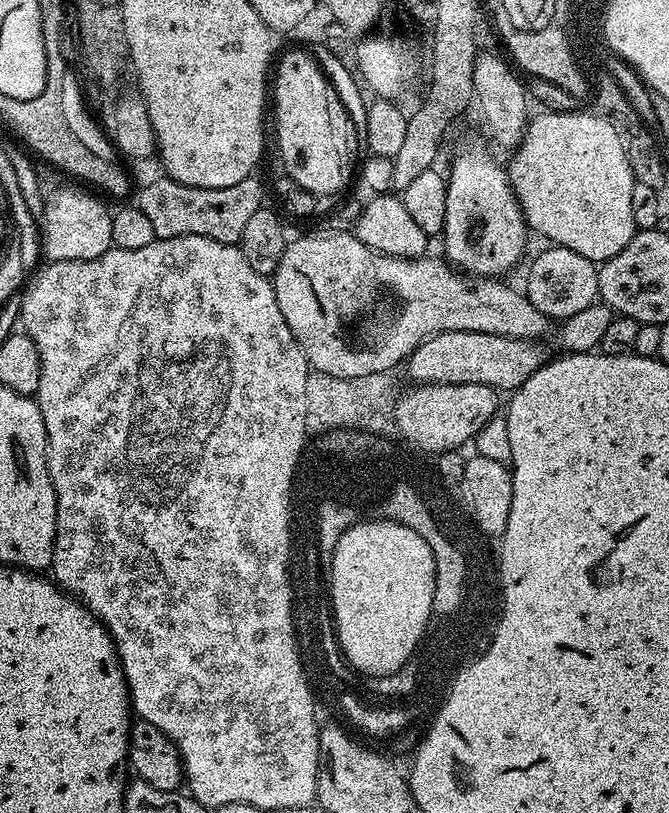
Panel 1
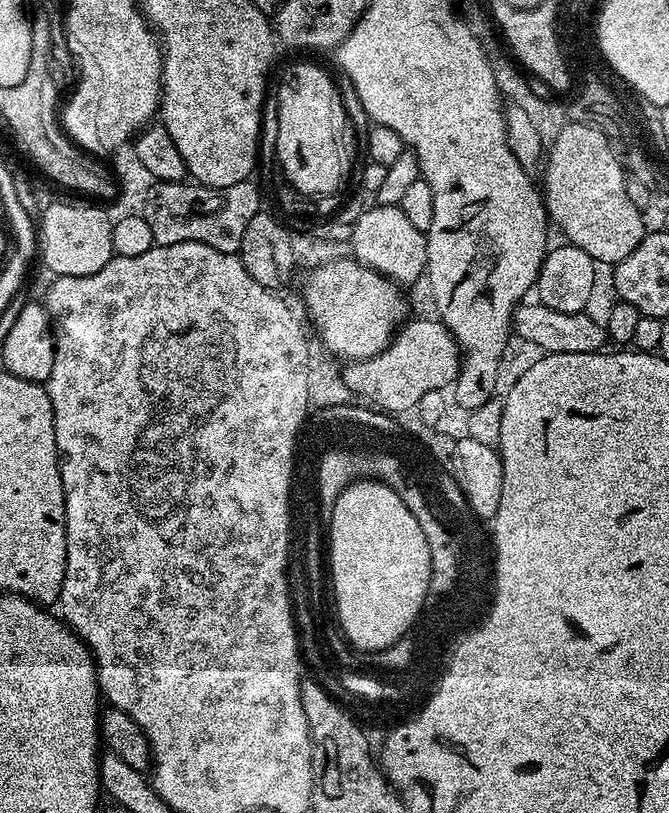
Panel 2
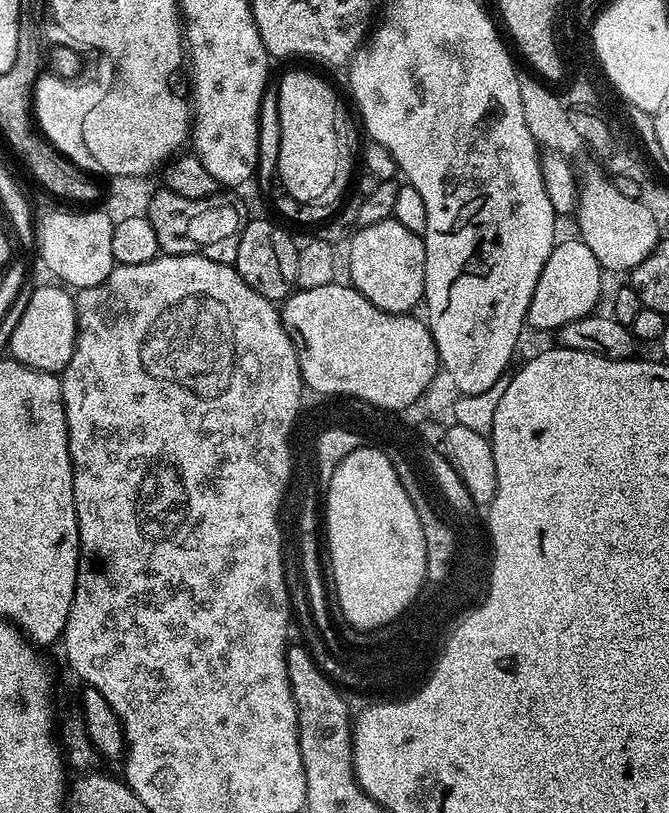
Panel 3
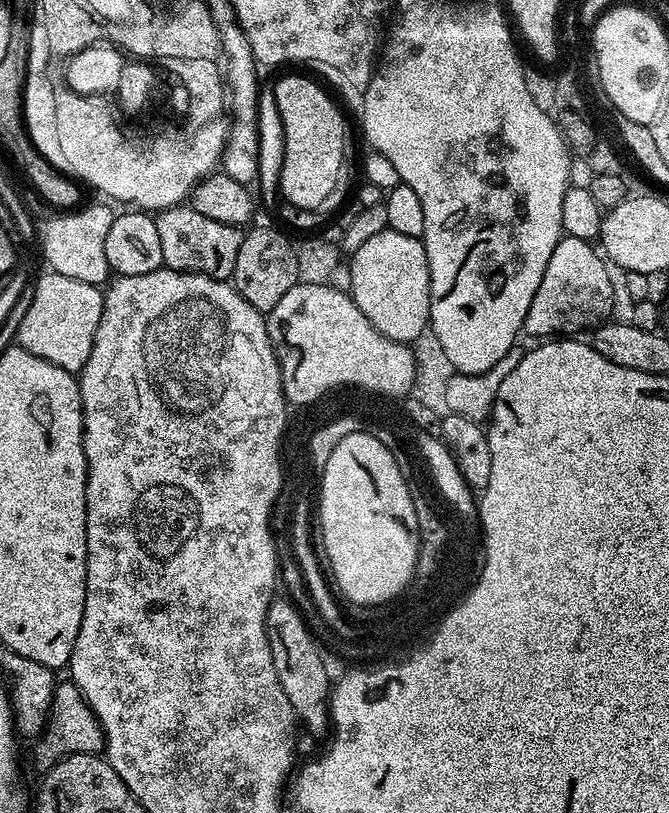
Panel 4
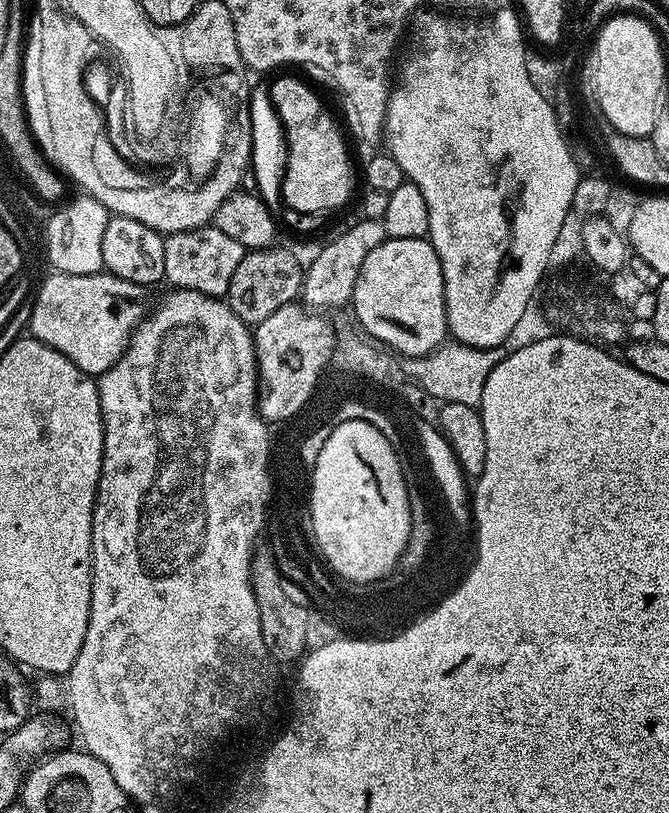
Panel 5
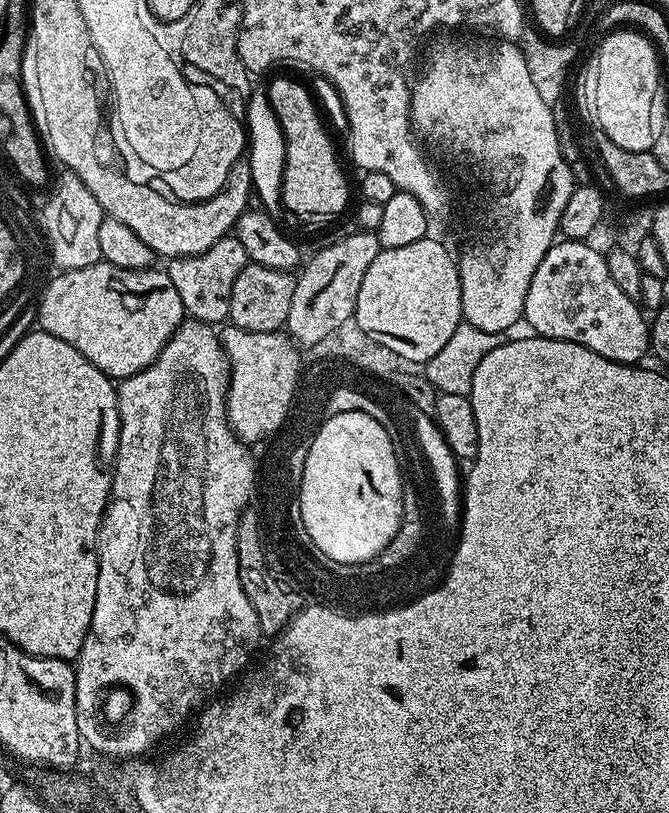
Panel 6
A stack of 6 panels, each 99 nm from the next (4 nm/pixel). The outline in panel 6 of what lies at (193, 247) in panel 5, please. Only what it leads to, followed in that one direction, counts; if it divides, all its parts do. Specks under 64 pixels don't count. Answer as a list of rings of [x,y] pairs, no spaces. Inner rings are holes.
[[[229,234],[214,242],[208,250],[202,250],[202,254],[169,259],[166,271],[170,282],[174,282],[174,290],[178,290],[178,298],[182,298],[185,313],[203,324],[220,326],[228,320],[230,290],[234,290],[234,281],[249,262],[246,246],[238,242],[235,234]]]

